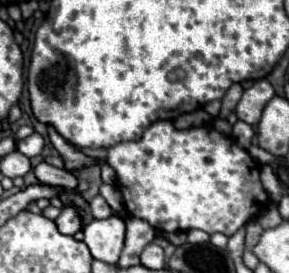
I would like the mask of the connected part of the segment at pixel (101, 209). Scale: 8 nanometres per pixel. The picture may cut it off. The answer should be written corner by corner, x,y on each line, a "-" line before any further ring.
95,196
93,200
91,200
91,214
93,214
93,218
95,220
105,220
107,216
119,216
119,218
123,218
123,220
127,220
127,214
119,214
119,212
115,212
107,202
105,202
105,198
103,196

